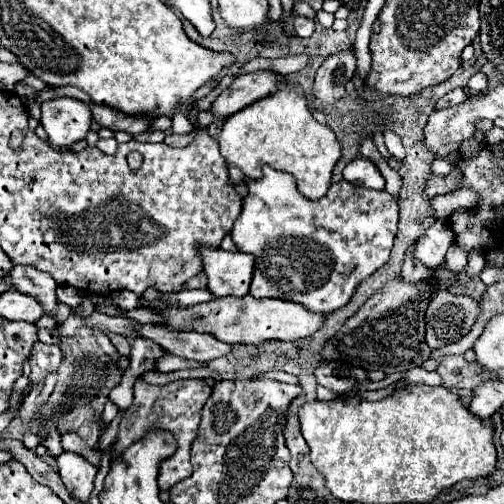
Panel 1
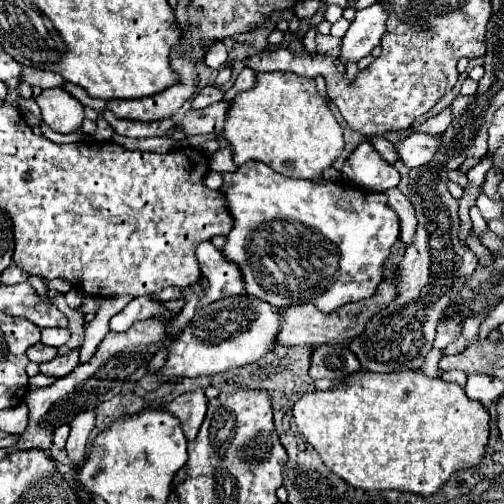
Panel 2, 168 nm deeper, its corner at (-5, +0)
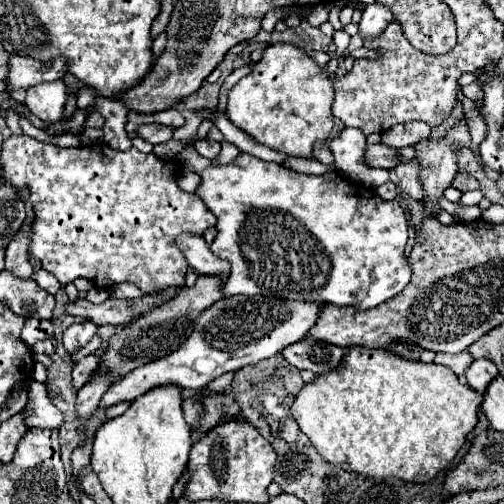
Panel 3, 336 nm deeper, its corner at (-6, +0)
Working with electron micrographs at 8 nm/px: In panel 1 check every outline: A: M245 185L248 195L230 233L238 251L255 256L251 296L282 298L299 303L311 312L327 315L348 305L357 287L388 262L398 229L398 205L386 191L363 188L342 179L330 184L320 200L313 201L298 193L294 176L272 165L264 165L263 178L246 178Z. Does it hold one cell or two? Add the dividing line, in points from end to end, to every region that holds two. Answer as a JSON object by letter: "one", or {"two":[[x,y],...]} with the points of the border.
{"A":"one"}

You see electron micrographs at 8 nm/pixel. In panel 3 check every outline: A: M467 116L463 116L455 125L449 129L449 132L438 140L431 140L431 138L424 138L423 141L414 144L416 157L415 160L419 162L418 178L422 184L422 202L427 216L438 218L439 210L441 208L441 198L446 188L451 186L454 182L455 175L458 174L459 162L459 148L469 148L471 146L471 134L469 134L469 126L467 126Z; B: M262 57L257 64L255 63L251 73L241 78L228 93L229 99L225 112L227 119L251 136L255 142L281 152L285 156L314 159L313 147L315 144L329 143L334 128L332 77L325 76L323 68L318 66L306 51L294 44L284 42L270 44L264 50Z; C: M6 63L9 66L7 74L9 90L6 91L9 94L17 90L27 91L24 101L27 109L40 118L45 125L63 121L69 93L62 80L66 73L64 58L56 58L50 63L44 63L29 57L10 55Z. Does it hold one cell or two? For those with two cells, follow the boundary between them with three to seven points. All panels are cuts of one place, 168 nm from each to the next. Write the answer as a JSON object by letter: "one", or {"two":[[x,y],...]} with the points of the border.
{"A":"one","B":"one","C":{"two":[[61,79],[36,83],[25,90]]}}

